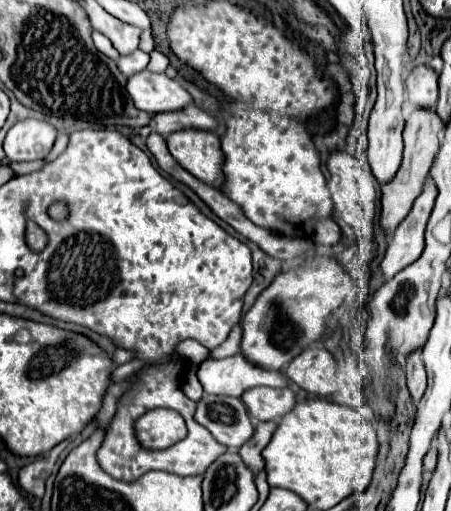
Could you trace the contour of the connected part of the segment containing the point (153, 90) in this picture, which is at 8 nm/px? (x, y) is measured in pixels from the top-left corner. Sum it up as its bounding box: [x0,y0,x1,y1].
[126,69,192,113]

